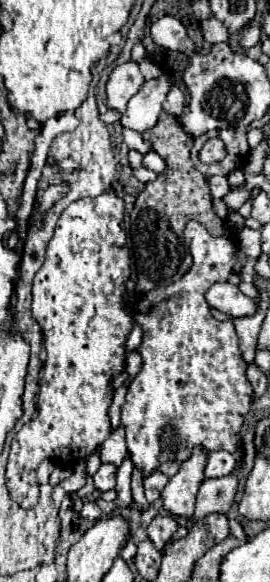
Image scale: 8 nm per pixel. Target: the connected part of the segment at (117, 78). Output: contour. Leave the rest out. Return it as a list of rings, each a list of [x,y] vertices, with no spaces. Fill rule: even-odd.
[[[135,62],[115,66],[107,82],[107,106],[119,110],[121,114],[127,108],[127,102],[141,90],[145,84],[143,74]]]

